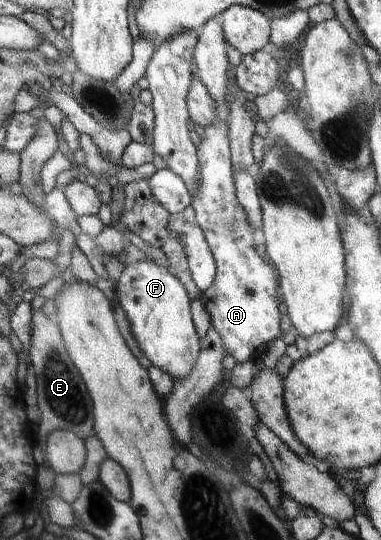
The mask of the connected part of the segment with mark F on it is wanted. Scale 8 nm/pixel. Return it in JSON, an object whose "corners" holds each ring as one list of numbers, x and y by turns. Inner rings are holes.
{"corners":[[152,259,126,264,115,283,117,303,125,311,144,356,173,380,187,378,198,360,199,344,191,322,186,286,165,266]]}

